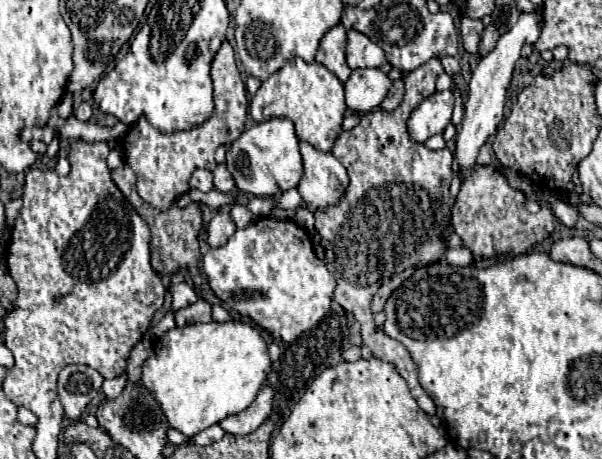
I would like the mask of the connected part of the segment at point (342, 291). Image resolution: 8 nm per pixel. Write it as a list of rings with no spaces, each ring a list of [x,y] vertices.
[[[436,57],[410,71],[404,77],[406,95],[394,111],[368,111],[354,129],[344,131],[336,139],[332,155],[348,169],[350,185],[338,207],[330,207],[326,213],[314,213],[318,233],[330,241],[330,247],[326,249],[326,265],[338,283],[334,289],[334,301],[360,321],[361,336],[364,337],[364,345],[372,351],[372,357],[396,367],[396,371],[406,379],[420,409],[428,415],[436,413],[436,405],[420,387],[414,361],[404,345],[390,339],[382,328],[374,329],[370,303],[380,287],[382,275],[386,271],[394,273],[394,247],[410,247],[410,267],[436,263],[448,249],[442,231],[450,227],[452,217],[448,189],[452,181],[454,155],[448,147],[432,151],[424,143],[412,141],[406,127],[410,111],[414,111],[424,97],[434,93],[436,77],[442,71],[440,59]]]

